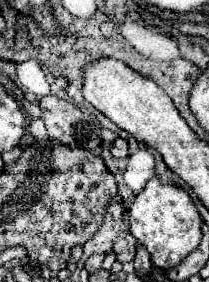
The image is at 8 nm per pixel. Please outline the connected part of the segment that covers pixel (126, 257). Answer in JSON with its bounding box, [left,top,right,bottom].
[113,232,137,264]

